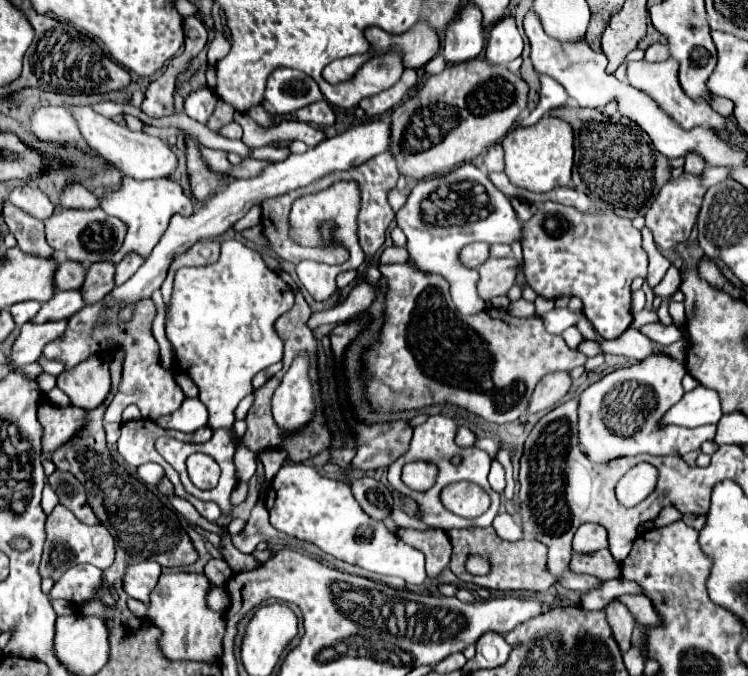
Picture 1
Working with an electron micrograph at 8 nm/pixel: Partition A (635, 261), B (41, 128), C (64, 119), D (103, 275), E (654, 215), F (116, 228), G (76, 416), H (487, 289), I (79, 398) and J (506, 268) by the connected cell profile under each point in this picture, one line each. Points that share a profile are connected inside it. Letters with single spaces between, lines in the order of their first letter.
A
B C
D
E
F
G
H J
I

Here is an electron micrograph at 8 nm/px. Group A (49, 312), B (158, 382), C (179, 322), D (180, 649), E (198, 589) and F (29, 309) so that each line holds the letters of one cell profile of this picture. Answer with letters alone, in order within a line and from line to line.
A
B
C
D E
F

